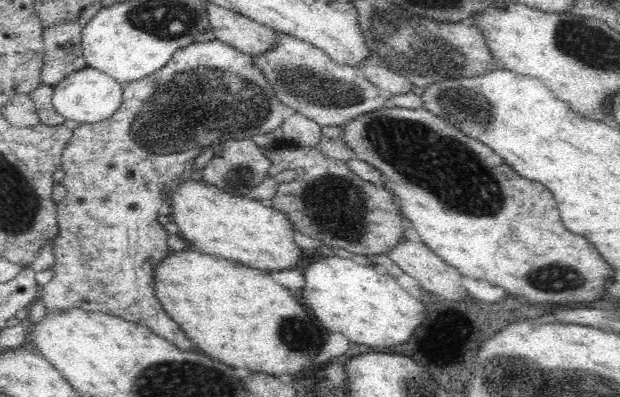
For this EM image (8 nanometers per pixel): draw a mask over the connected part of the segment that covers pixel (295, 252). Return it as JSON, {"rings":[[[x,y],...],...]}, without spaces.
{"rings":[[[191,179],[180,181],[175,185],[177,183],[178,186],[172,190],[167,201],[172,207],[171,221],[178,226],[177,234],[188,243],[189,248],[266,272],[292,270],[302,262],[302,248],[296,245],[292,236],[294,226],[282,210],[265,206],[262,202],[248,199],[246,196],[233,196],[202,179],[199,182]]]}

